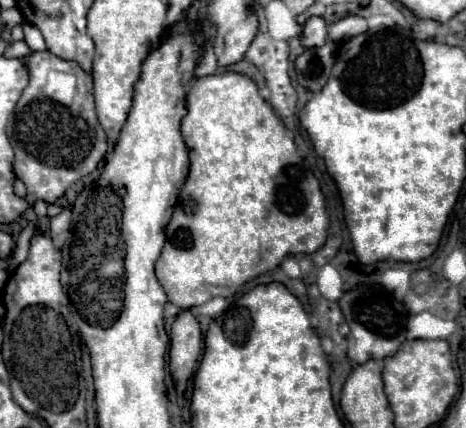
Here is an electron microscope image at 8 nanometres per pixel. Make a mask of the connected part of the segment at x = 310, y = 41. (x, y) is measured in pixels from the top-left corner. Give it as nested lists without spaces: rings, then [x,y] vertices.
[[[313,16],[305,22],[303,32],[301,32],[301,44],[305,48],[319,48],[327,40],[327,24],[323,18]]]

